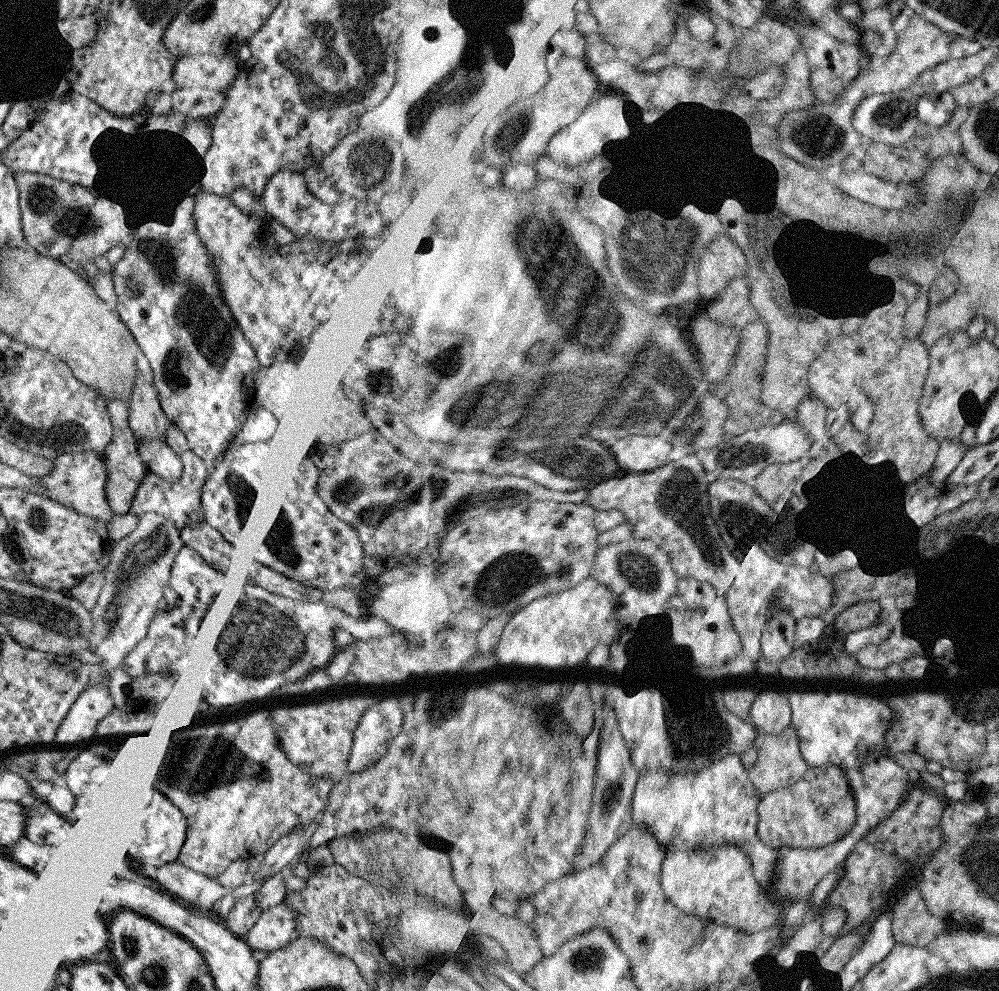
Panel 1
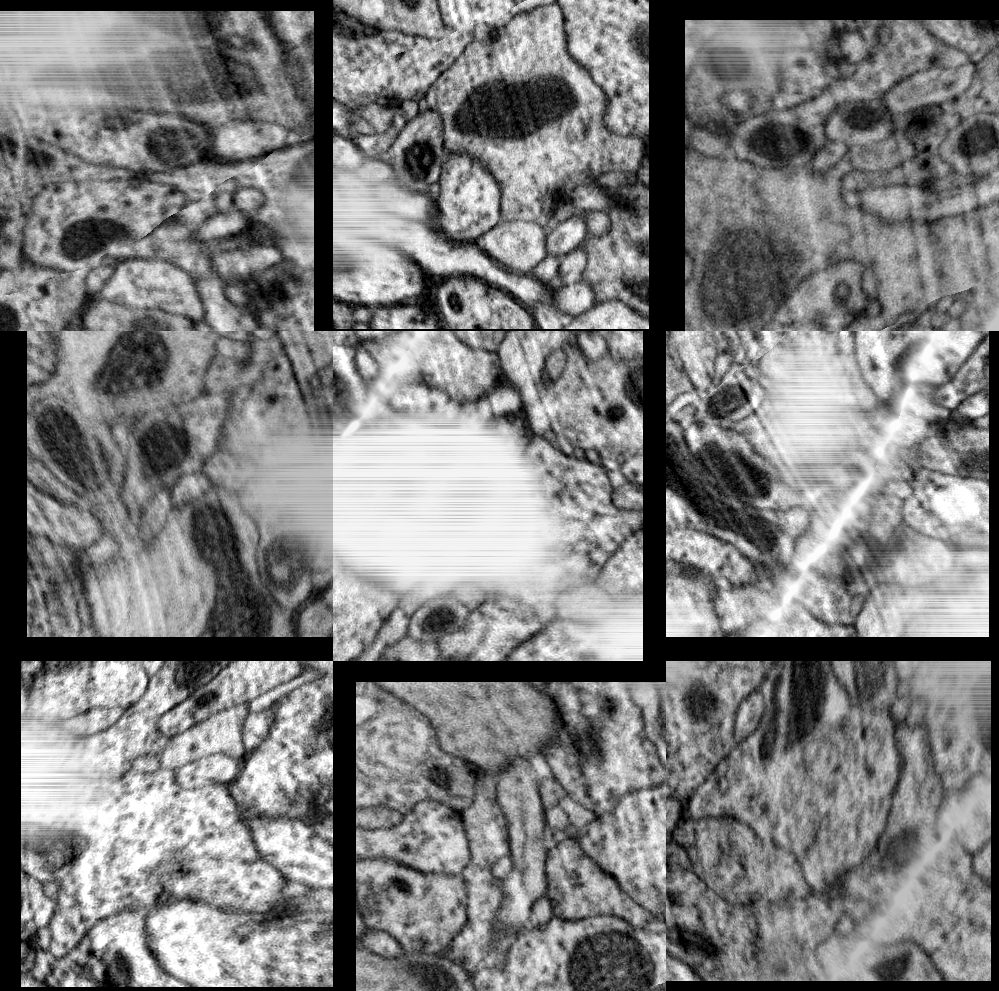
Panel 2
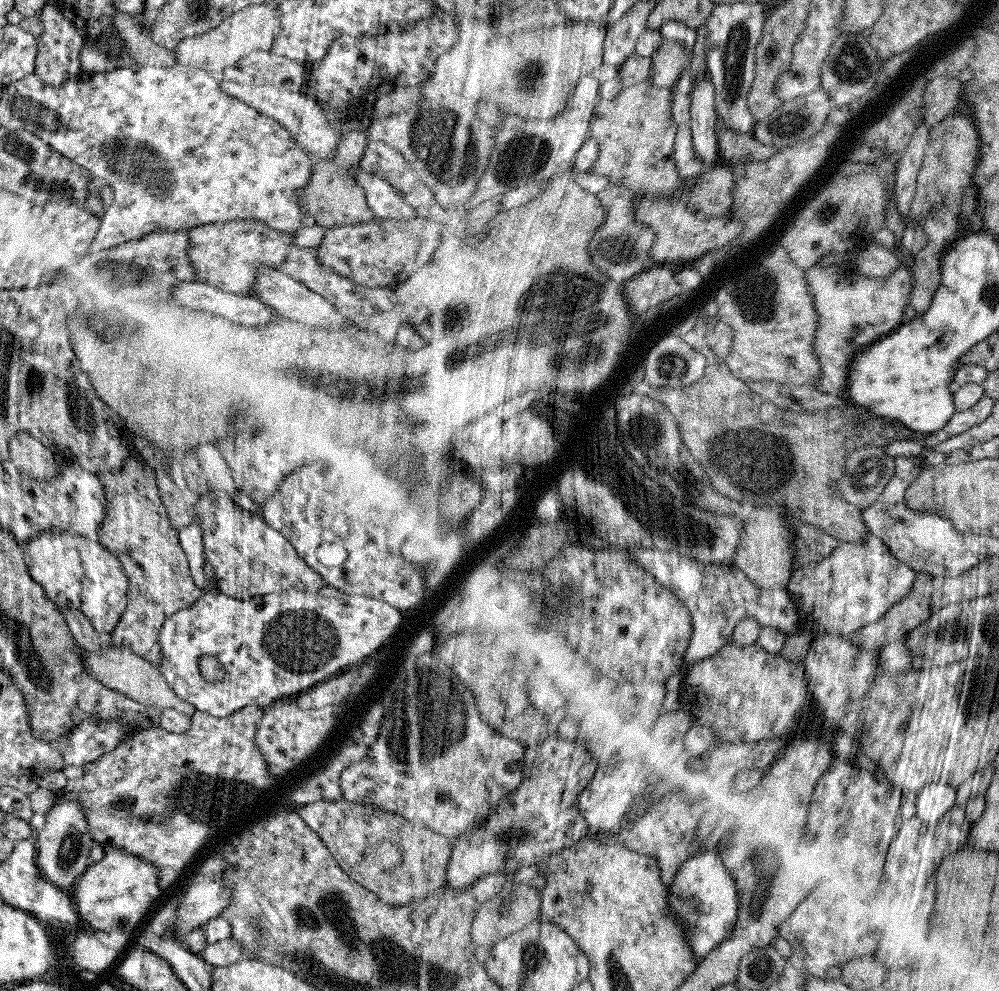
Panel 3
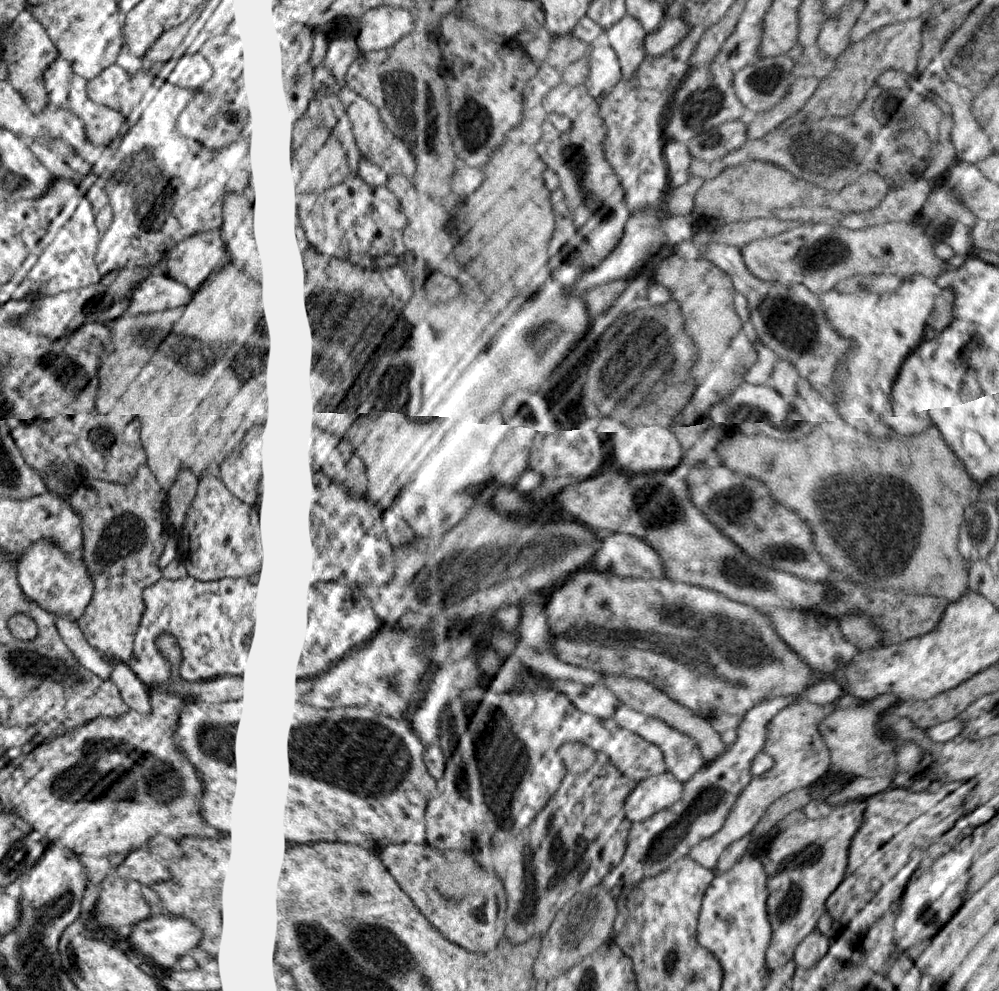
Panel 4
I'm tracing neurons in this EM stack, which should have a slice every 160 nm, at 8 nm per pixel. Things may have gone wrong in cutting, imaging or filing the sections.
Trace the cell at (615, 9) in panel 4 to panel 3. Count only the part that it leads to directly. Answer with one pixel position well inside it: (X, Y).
(694, 9)

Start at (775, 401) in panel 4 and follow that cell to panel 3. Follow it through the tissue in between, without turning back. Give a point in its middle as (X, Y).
(673, 363)

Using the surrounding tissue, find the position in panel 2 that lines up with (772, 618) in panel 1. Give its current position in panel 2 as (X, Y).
(781, 561)

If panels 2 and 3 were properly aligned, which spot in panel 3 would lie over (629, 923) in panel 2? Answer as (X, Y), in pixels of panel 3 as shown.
(308, 588)

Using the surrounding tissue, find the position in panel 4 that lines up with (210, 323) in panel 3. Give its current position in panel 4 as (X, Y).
(211, 321)

